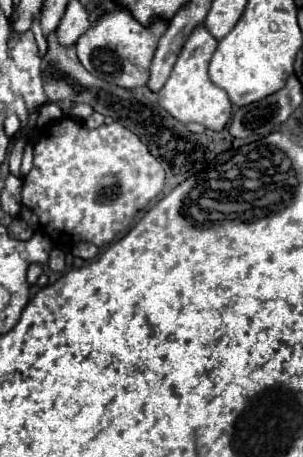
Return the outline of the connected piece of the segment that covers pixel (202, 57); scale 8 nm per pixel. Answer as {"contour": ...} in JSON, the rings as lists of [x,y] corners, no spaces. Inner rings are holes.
{"contour":[[[198,26],[186,40],[168,82],[158,92],[158,98],[160,98],[160,106],[164,106],[164,110],[168,110],[168,114],[172,114],[178,122],[184,124],[198,122],[208,130],[220,132],[228,126],[232,118],[232,102],[228,94],[222,88],[214,86],[208,78],[208,64],[212,54],[216,52],[216,46],[218,42],[212,38],[212,34],[204,26]]]}

